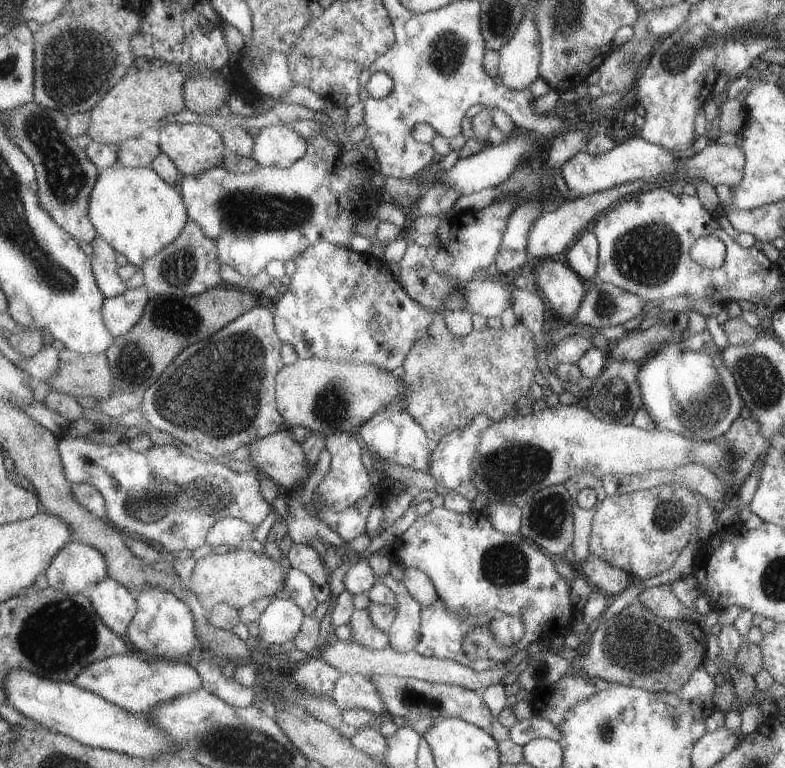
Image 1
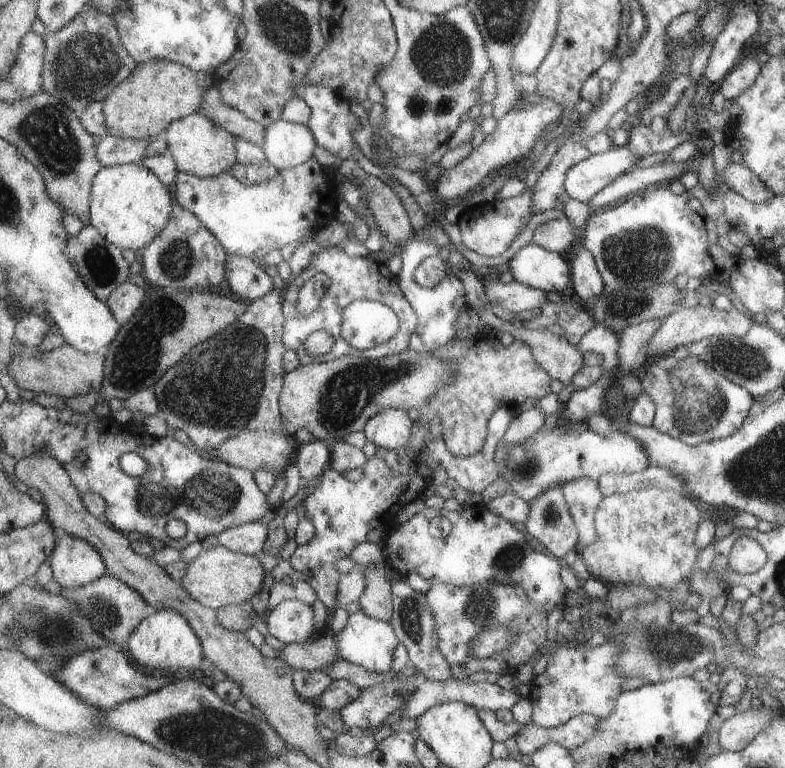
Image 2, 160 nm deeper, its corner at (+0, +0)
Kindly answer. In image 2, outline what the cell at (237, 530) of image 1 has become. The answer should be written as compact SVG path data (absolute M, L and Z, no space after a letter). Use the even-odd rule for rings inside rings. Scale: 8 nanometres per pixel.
M266 520L253 521L227 529L216 535L218 544L226 549L243 553L246 555L256 555L263 552L267 544Z

